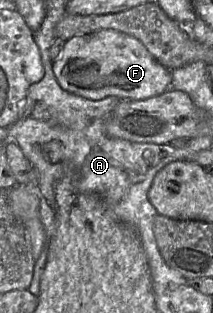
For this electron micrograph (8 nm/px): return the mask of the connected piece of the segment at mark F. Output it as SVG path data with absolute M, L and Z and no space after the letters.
M113 29L65 41L60 56L53 61L53 71L63 90L91 100L107 96L145 100L172 89L171 70L160 64L137 38Z

